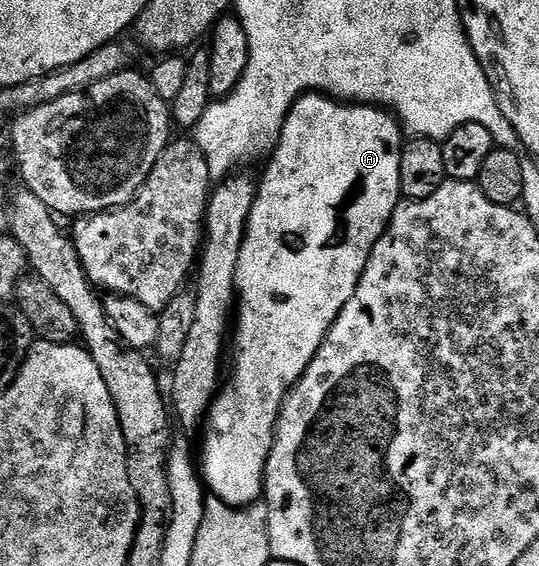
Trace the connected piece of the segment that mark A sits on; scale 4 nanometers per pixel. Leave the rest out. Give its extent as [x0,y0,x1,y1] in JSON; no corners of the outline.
[201,91,405,506]

